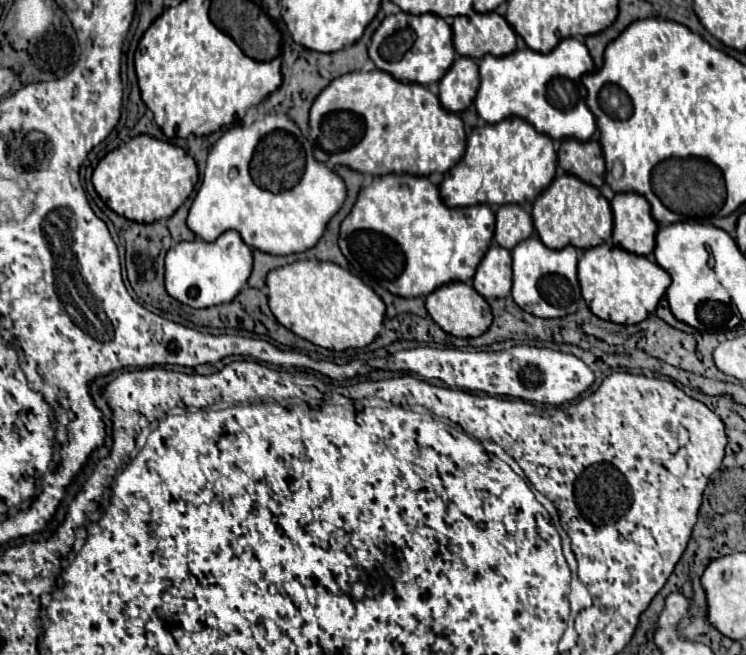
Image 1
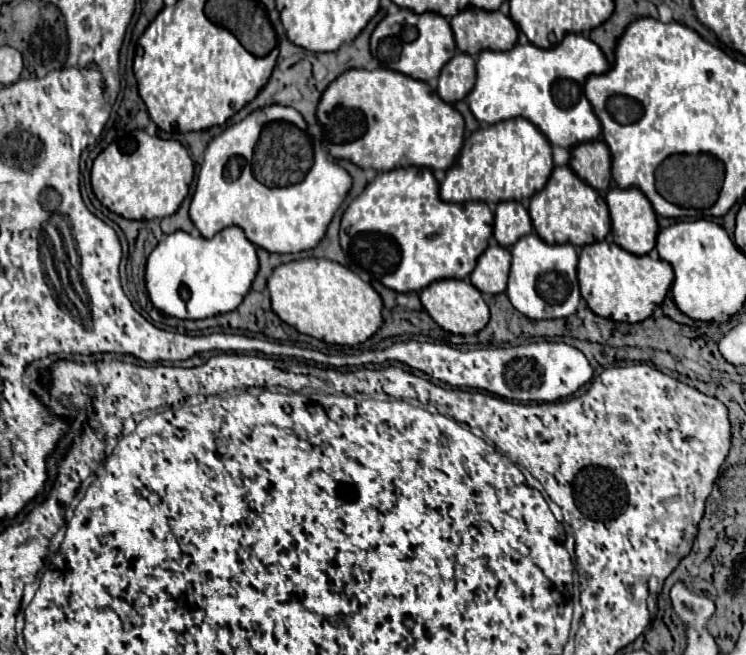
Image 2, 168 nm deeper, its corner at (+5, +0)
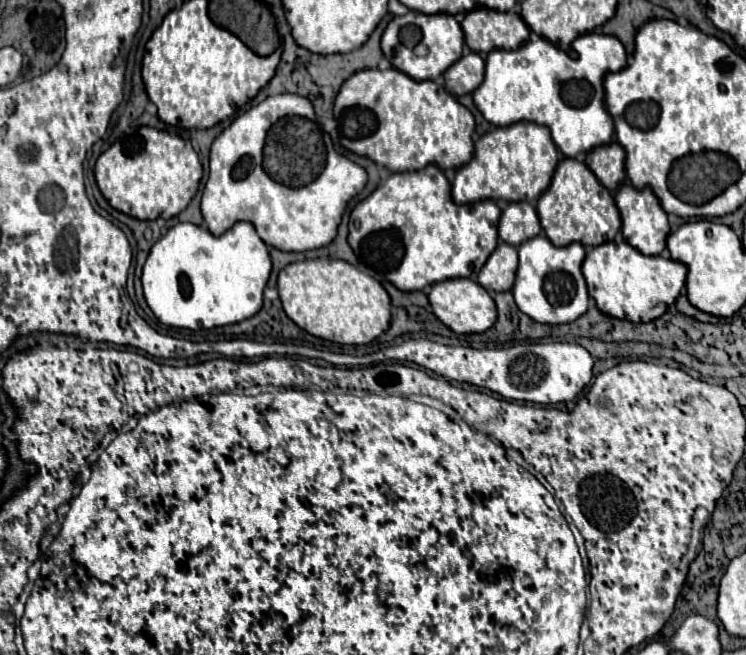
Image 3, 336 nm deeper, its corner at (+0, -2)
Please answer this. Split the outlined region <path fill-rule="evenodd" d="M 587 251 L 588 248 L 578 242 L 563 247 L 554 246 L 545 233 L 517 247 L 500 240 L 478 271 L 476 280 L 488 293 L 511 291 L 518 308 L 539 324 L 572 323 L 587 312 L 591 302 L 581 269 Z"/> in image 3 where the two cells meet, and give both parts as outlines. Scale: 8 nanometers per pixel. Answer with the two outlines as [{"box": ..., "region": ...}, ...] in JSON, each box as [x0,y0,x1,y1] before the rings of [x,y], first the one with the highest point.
[{"box":[511,233,591,325],"region":[[[545,233],[517,246],[519,266],[511,289],[515,304],[539,324],[563,325],[572,323],[587,312],[591,302],[582,263],[588,248],[578,242],[568,246],[554,246]]]},{"box":[476,240,518,293],"region":[[[500,240],[497,248],[478,271],[476,280],[488,293],[511,291],[518,266],[517,247]]]}]

